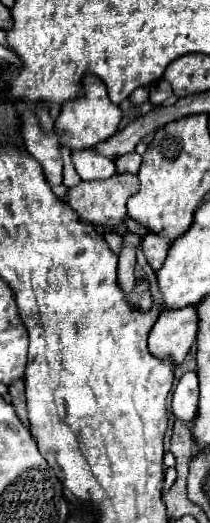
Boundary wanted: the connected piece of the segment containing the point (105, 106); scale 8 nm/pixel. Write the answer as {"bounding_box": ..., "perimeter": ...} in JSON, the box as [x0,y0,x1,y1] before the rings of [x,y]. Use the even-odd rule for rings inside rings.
{"bounding_box":[56,73,122,149],"perimeter":[[[88,73],[88,75],[82,77],[82,97],[68,99],[62,105],[60,115],[56,119],[56,129],[64,131],[62,145],[66,145],[70,149],[88,149],[88,147],[94,147],[100,141],[108,139],[110,135],[114,135],[120,119],[122,119],[122,111],[120,111],[118,105],[114,105],[108,99],[106,85],[98,77]]]}

